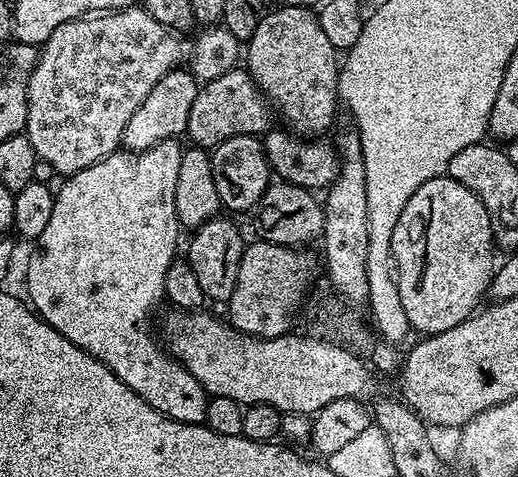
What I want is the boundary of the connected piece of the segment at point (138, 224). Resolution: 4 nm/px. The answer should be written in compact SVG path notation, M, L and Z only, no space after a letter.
M170 138L136 152L120 148L97 164L64 177L63 187L55 190L49 224L37 240L39 247L27 262L26 297L40 318L87 354L104 362L147 406L167 418L198 426L207 420L207 391L171 357L160 339L151 335L151 313L159 301L164 301L165 274L176 260L181 233L175 203L177 171L181 169L184 151L179 144L179 138Z

